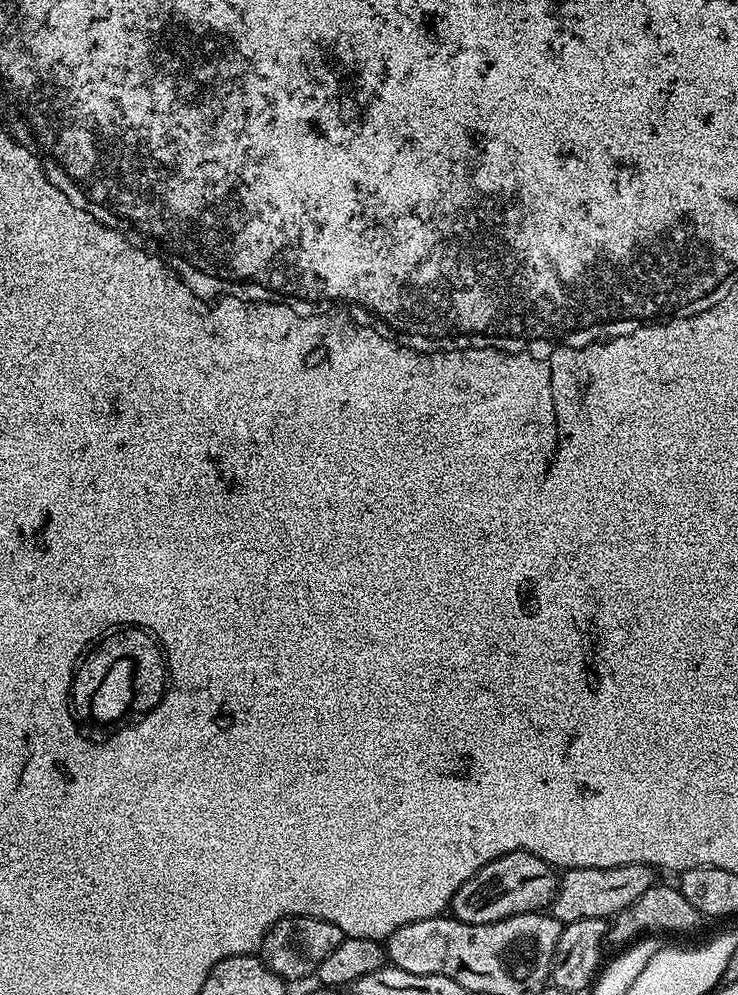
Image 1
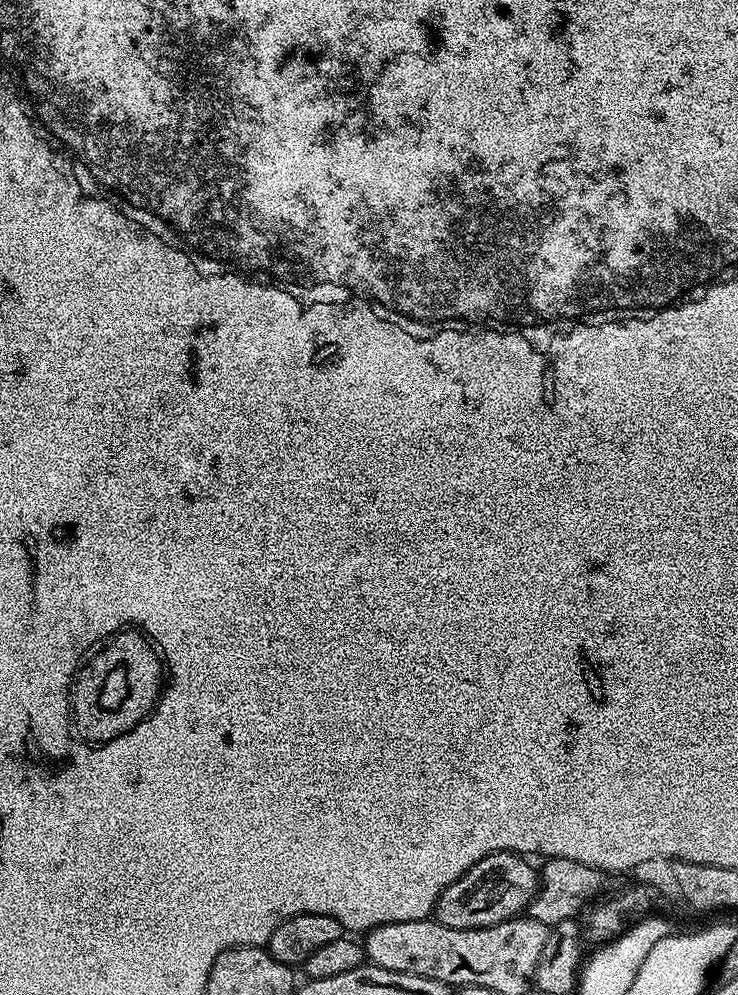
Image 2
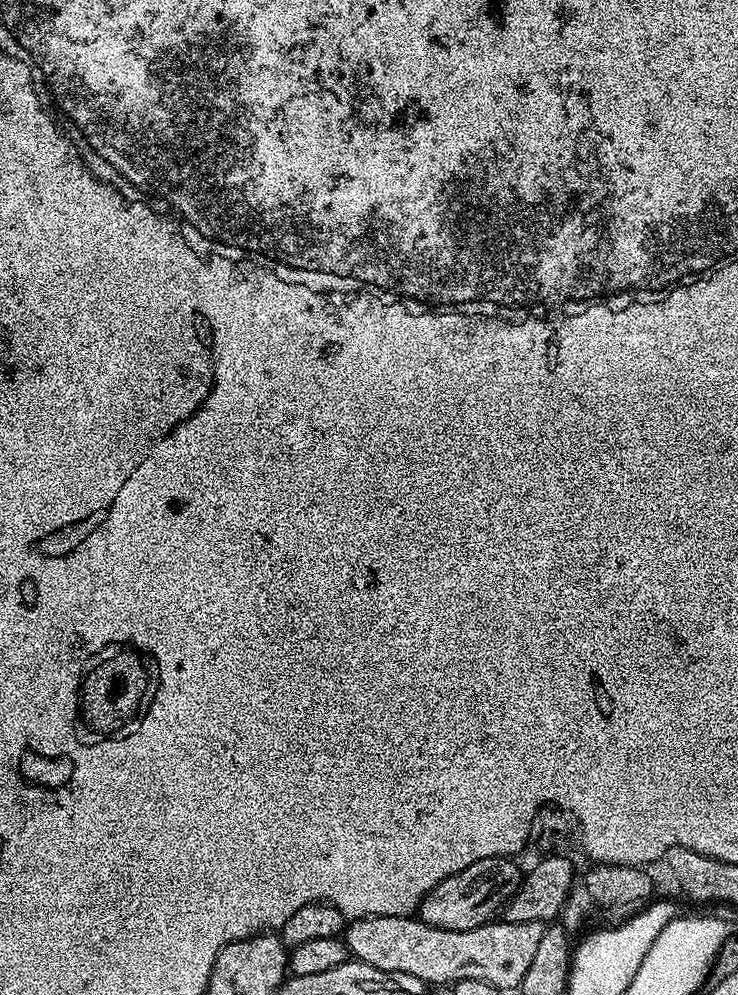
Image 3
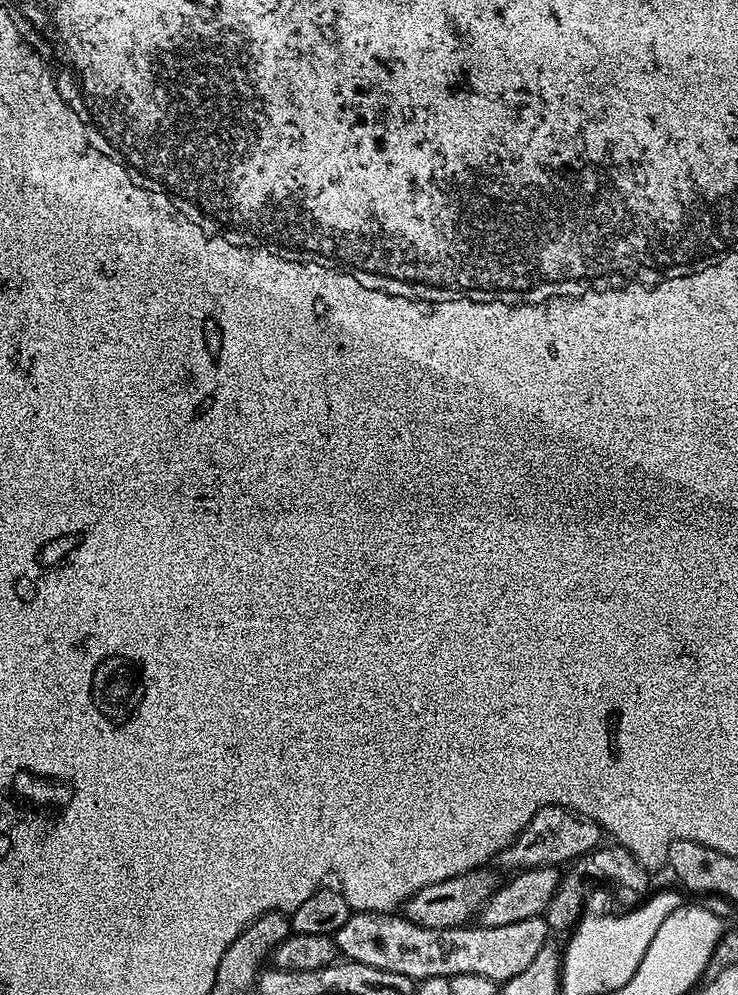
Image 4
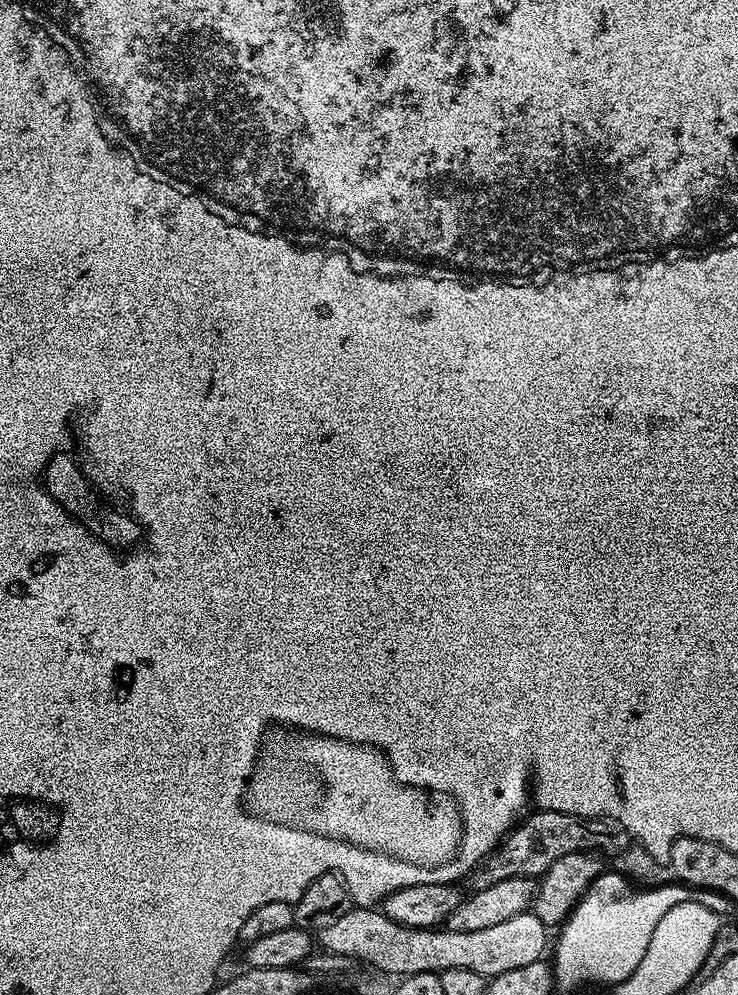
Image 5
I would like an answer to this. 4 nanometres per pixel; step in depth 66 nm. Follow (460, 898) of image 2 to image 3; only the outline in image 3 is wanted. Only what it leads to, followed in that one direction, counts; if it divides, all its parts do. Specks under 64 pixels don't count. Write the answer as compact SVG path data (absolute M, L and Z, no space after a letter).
M495 856L482 858L466 870L438 882L426 898L422 898L418 909L418 919L442 930L474 930L489 923L492 916L501 911L508 899L518 890L522 879L522 868L515 864L515 859Z

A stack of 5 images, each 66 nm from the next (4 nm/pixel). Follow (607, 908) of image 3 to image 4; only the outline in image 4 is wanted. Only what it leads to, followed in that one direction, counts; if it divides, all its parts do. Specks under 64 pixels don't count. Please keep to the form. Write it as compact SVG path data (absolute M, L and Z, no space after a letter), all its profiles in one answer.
M619 846L611 847L594 848L590 852L585 852L583 856L576 857L567 869L569 872L565 871L561 875L560 883L556 886L556 892L550 898L548 908L543 914L544 919L548 922L549 929L553 933L564 932L564 934L568 934L577 925L581 913L585 910L585 901L590 895L588 876L592 880L597 880L597 885L607 886L609 889L616 888L616 896L624 903L624 906L635 906L649 895L649 873L632 859L632 855L626 849Z

